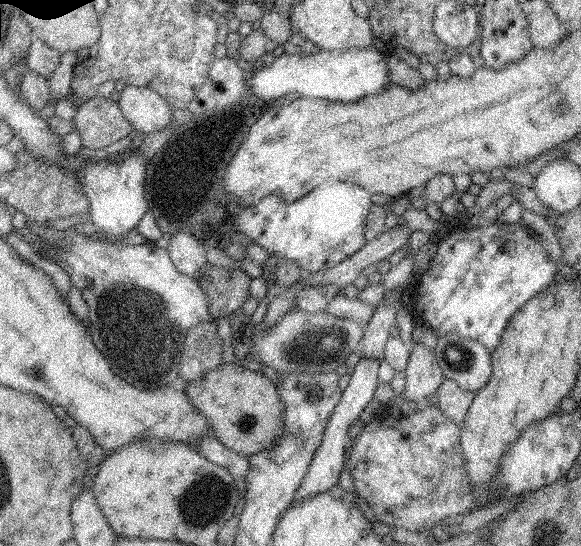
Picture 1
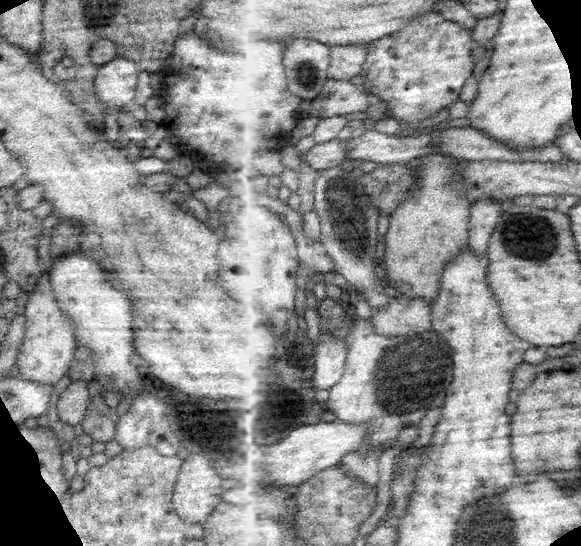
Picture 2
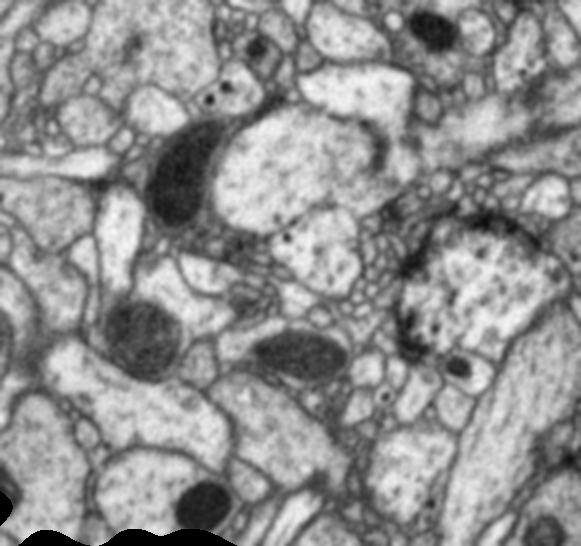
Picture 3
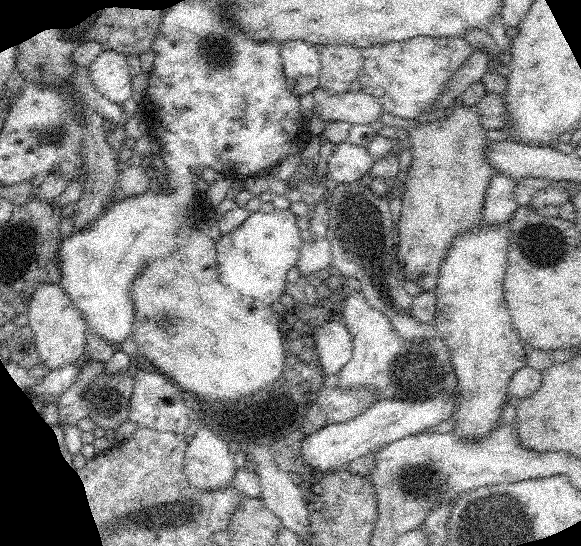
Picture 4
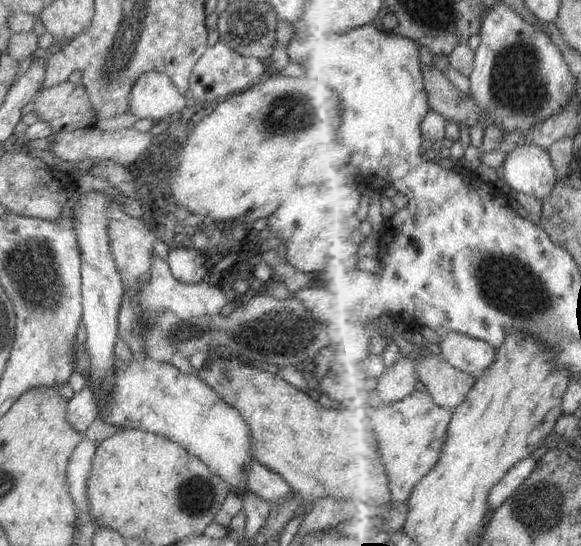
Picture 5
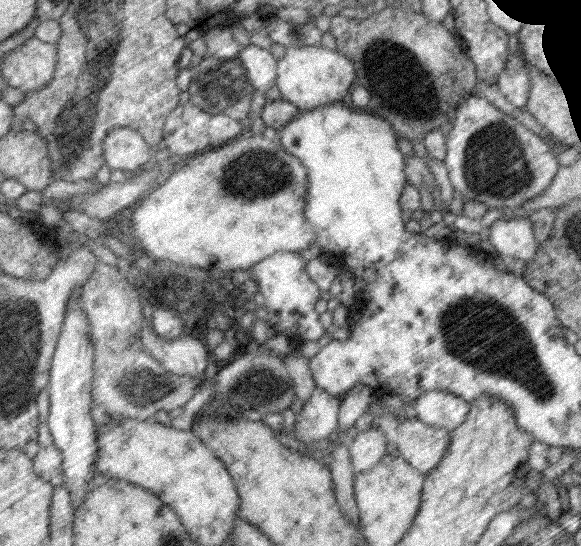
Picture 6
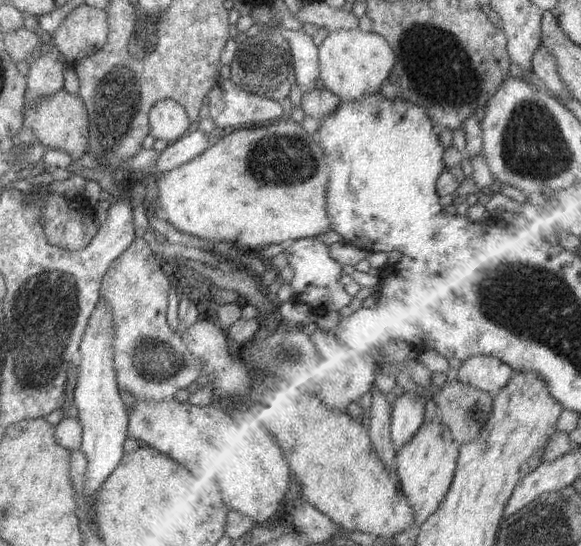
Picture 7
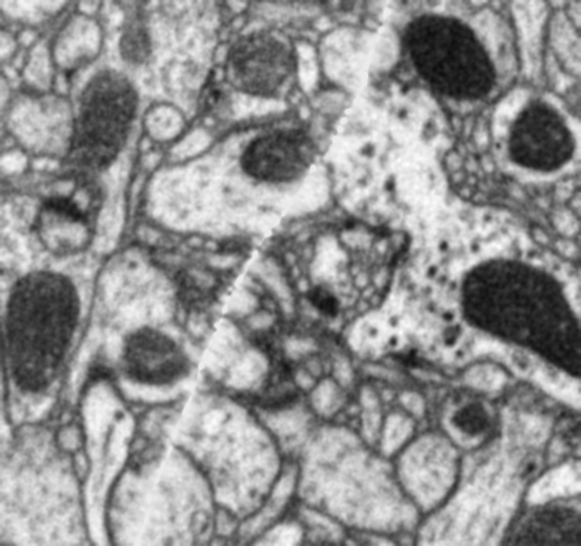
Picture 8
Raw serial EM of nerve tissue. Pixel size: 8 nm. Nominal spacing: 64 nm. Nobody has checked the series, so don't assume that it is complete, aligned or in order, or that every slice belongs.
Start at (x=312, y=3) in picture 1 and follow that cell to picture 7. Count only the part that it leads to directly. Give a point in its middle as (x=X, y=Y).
(x=354, y=63)

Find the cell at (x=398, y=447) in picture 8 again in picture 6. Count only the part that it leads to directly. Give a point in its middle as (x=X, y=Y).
(x=369, y=448)

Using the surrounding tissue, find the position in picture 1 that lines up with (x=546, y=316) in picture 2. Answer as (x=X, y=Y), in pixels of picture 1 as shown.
(x=127, y=487)

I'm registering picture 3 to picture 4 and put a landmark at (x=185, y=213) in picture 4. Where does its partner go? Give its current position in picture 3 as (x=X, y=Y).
(x=392, y=206)

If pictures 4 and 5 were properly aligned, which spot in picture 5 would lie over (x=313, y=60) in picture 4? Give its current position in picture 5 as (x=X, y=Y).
(x=465, y=363)

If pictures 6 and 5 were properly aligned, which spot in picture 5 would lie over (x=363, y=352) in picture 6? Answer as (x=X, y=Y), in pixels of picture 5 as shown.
(x=389, y=284)

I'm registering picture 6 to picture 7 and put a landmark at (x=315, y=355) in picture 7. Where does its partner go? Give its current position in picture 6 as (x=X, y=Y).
(x=286, y=389)

